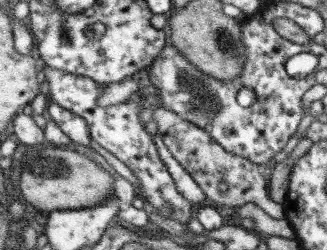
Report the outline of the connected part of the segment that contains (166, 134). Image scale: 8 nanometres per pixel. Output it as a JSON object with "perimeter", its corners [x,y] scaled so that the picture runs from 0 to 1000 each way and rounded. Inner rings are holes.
{"perimeter":[[[486,428],[465,448],[465,472],[480,508],[477,536],[492,548],[495,572],[514,592],[523,628],[587,704],[639,812],[661,828],[697,820],[728,832],[768,808],[829,872],[847,880],[869,872],[865,828],[835,808],[813,772],[817,724],[804,716],[795,660],[688,604],[639,544],[636,528],[602,512],[520,440]],[[670,728],[694,740],[688,768],[670,764],[664,748]]]}

